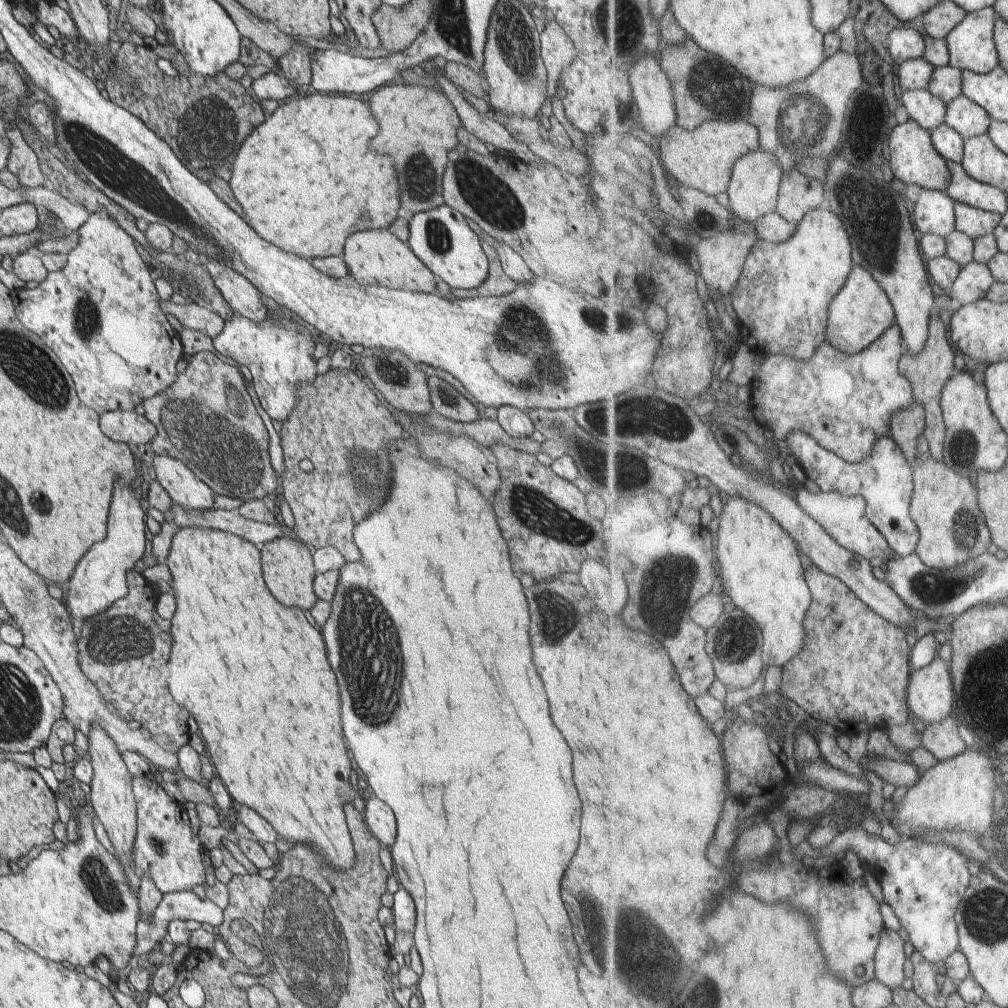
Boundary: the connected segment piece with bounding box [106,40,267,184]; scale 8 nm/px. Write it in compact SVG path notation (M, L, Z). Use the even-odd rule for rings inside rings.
M127 40L117 45L112 60L118 66L118 70L130 74L132 82L126 82L126 80L122 82L122 80L118 80L118 76L114 72L110 72L106 80L109 100L142 120L150 130L160 136L172 148L176 157L199 180L206 184L210 178L230 180L232 162L236 160L238 148L242 146L246 136L256 126L264 123L267 116L264 114L261 104L253 100L247 89L239 81L228 78L225 73L215 77L201 77L192 72L186 72L178 74L176 78L170 78L170 76L163 74L157 66L157 61L158 58L168 58L168 54L166 54L168 50L170 50L168 46L150 48L145 45L136 45Z

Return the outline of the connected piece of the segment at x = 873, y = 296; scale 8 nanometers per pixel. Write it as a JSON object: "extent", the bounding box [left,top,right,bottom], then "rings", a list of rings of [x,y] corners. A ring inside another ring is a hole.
{"extent":[828,265,899,354],"rings":[[[860,265],[856,266],[847,287],[834,300],[830,317],[828,341],[849,354],[859,354],[871,348],[892,326],[897,324],[899,319],[890,294],[872,272]]]}

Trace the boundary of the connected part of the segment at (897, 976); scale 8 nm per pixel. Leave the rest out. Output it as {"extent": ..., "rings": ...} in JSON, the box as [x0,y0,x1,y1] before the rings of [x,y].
{"extent":[877,928,912,988],"rings":[[[885,928],[883,932],[882,946],[877,952],[878,978],[892,988],[904,988],[904,980],[908,980],[904,968],[912,964],[912,952],[908,952],[908,940],[904,940],[899,931],[890,928]]]}

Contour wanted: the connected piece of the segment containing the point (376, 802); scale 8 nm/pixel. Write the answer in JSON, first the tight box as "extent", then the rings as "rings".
{"extent":[363,797,396,849],"rings":[[[377,797],[365,803],[366,809],[363,816],[366,826],[382,846],[387,846],[390,849],[396,842],[396,818],[394,818],[394,812],[390,810],[388,804],[384,804]]]}

